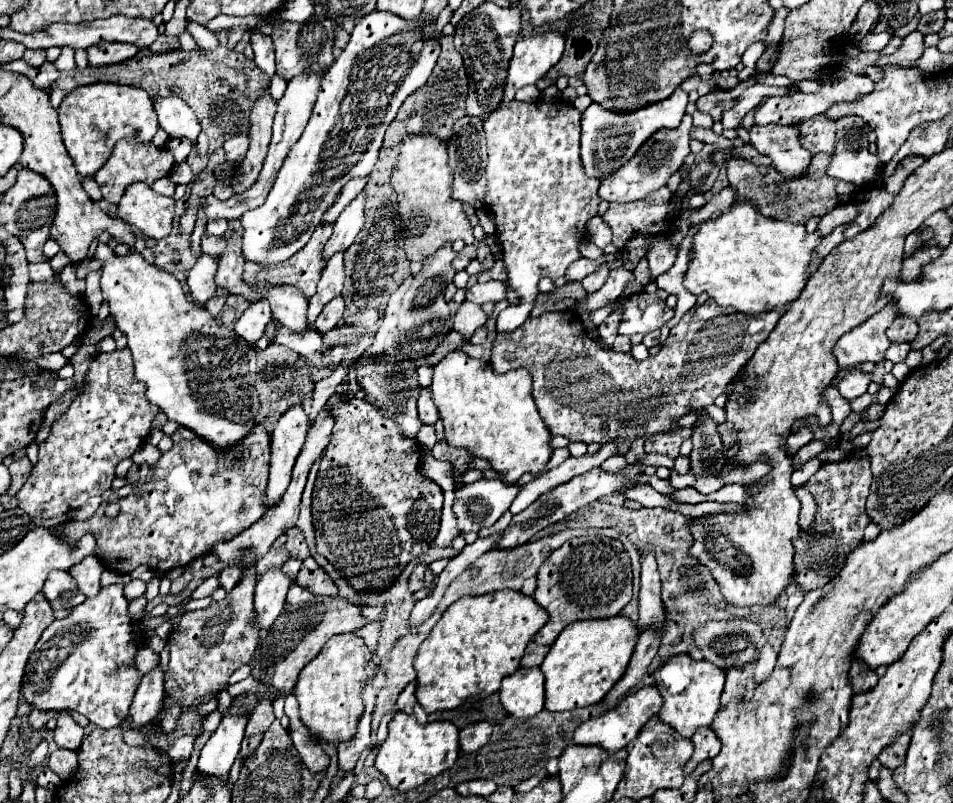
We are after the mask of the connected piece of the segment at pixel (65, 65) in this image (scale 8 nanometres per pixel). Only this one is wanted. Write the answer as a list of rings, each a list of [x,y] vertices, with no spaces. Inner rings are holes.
[[[62,48],[60,58],[54,62],[58,66],[58,70],[76,70],[76,62],[74,62],[74,50],[72,48]]]

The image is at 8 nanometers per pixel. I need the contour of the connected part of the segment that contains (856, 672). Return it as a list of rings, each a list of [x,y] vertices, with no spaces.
[[[855,660],[851,664],[849,671],[849,684],[856,694],[870,690],[879,680],[878,675],[863,663]]]

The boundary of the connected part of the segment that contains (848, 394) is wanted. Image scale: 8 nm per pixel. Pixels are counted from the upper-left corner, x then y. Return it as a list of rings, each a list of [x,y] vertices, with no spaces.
[[[852,370],[852,372],[848,372],[848,374],[840,380],[838,390],[840,390],[840,394],[842,394],[846,400],[854,400],[854,398],[862,396],[862,394],[868,390],[870,382],[872,382],[870,374],[860,372],[860,370]]]

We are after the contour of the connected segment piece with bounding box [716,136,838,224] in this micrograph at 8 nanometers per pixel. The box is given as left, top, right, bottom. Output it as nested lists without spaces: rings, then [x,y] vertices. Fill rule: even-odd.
[[[718,136],[716,144],[722,148],[726,156],[726,174],[730,186],[736,190],[736,200],[754,200],[756,206],[760,206],[760,212],[766,212],[768,216],[776,216],[778,220],[788,220],[788,222],[802,222],[806,224],[808,218],[812,216],[824,216],[838,204],[836,196],[836,180],[826,174],[830,156],[828,154],[816,154],[812,158],[812,172],[804,176],[802,180],[796,178],[784,178],[780,176],[772,166],[756,166],[744,158],[734,156],[732,142],[724,136]]]

